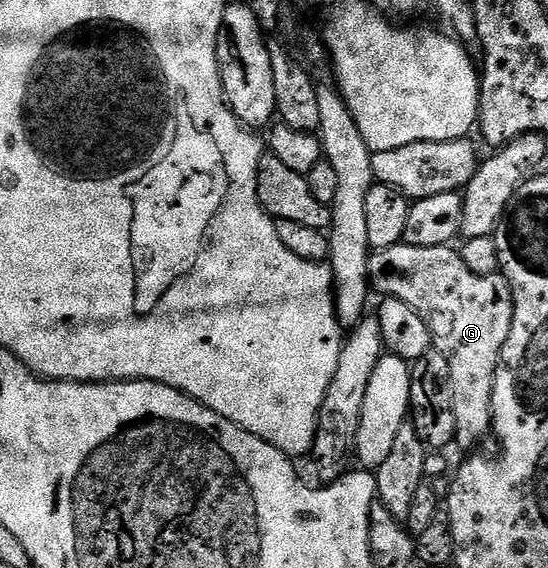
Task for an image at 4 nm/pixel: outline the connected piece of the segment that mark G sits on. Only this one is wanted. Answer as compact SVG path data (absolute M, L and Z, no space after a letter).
M404 242L369 257L369 282L374 293L402 300L423 318L433 336L432 347L447 358L451 394L455 398L456 447L473 448L493 426L493 383L499 354L513 321L513 288L507 278L480 276L467 270L456 247L411 246Z

